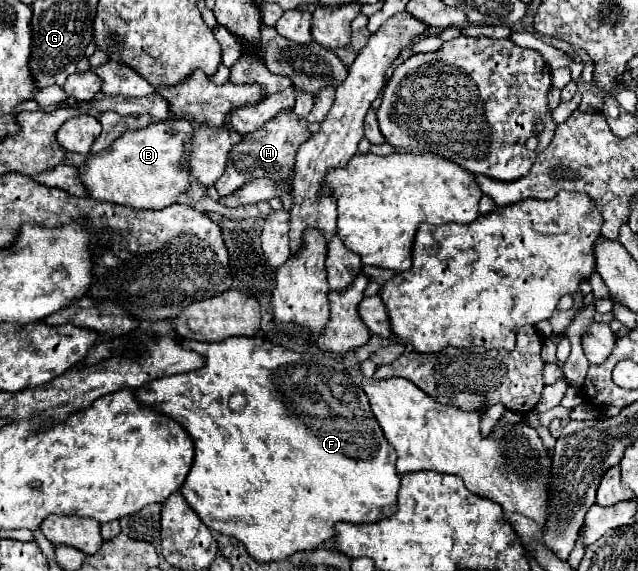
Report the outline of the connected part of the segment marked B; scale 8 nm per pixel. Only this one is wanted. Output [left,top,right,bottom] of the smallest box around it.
[80,120,192,210]

